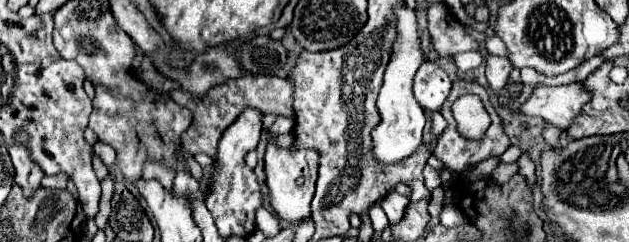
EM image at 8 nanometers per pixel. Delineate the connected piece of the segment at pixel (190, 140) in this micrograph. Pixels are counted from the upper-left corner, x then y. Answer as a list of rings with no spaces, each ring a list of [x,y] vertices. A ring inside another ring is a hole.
[[[243,75],[237,81],[227,81],[221,87],[213,87],[205,99],[195,99],[181,89],[173,89],[171,97],[179,105],[193,111],[193,123],[181,135],[181,145],[191,155],[207,153],[209,157],[215,157],[217,141],[219,141],[221,133],[225,131],[225,127],[229,127],[233,123],[233,117],[237,117],[245,107],[257,107],[263,113],[293,117],[293,83],[287,77],[281,79],[281,77],[273,77],[273,75]]]

